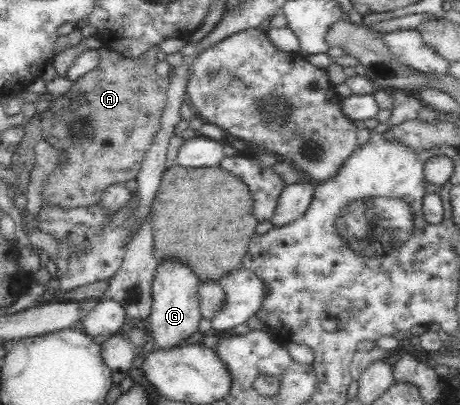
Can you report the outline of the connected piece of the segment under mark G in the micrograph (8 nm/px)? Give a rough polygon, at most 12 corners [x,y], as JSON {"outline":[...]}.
{"outline":[[157,260],[148,322],[157,348],[198,331],[199,278]]}

